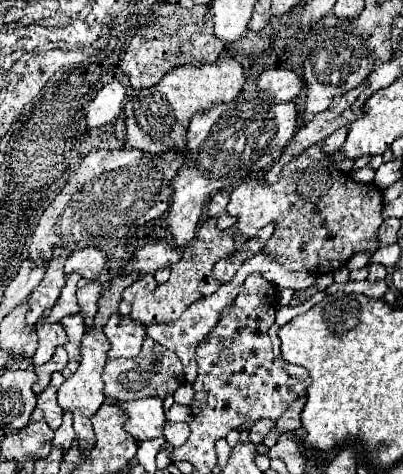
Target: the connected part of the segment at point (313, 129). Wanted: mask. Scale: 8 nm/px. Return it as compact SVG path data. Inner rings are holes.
M363 84L359 88L355 88L353 92L347 92L345 96L337 96L333 102L331 102L331 108L327 108L325 112L321 114L315 114L315 118L311 122L307 122L305 126L301 126L295 136L291 138L291 142L287 144L285 148L285 154L281 156L279 162L273 164L273 168L269 172L265 172L265 180L271 184L277 180L277 176L281 174L283 166L293 160L295 156L299 156L301 152L305 152L309 146L325 140L327 136L331 136L331 132L335 132L337 128L341 128L343 124L351 124L355 122L361 114L363 114L363 108L351 108L355 98L359 98L359 94L363 92Z

